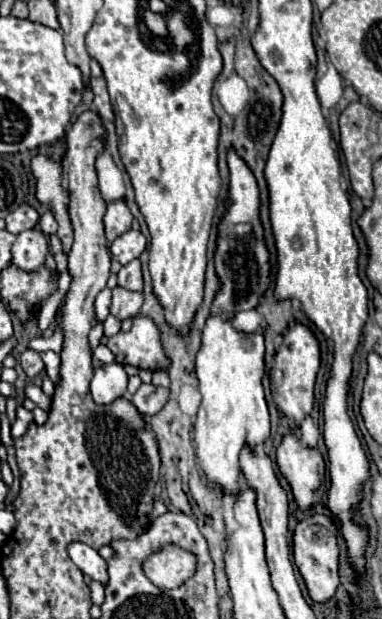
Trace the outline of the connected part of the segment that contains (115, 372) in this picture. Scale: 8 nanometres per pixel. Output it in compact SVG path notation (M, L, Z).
M107 363L95 369L91 379L91 395L99 405L107 405L127 393L127 373L119 363Z

